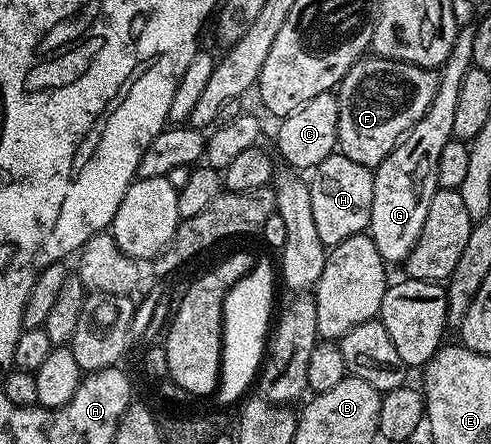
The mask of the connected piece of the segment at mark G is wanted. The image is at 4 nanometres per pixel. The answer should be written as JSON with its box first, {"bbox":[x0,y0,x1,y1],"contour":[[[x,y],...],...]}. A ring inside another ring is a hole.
{"bbox":[367,29,474,264],"contour":[[[461,29],[454,40],[454,48],[450,48],[450,56],[439,67],[440,79],[434,100],[430,100],[430,108],[426,108],[422,120],[418,120],[418,124],[408,130],[400,143],[386,156],[386,160],[375,167],[372,176],[374,200],[370,208],[367,233],[371,234],[374,245],[386,264],[407,262],[414,244],[418,244],[418,236],[422,236],[426,211],[430,209],[430,200],[434,200],[434,192],[438,189],[438,155],[448,142],[453,141],[458,91],[462,88],[462,76],[473,69],[473,56],[474,29]]]}

